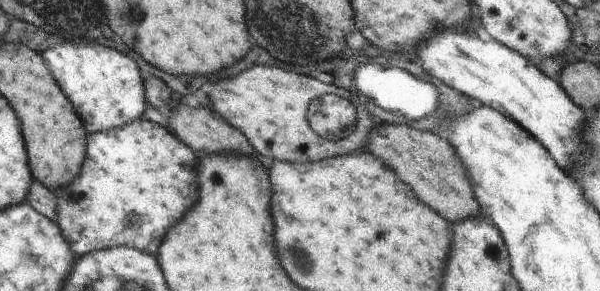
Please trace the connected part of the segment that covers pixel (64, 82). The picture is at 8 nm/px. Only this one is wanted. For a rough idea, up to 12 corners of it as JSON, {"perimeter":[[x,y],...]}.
{"perimeter":[[90,41],[40,55],[86,131],[143,117],[141,71]]}

